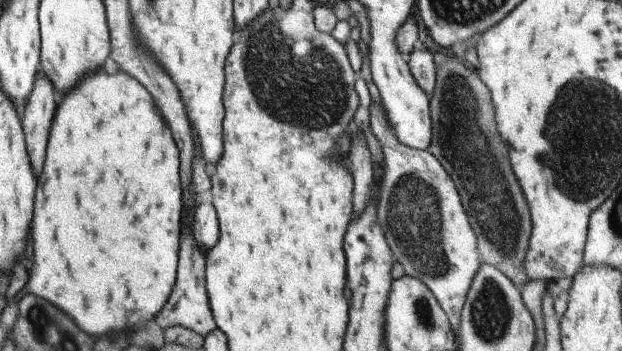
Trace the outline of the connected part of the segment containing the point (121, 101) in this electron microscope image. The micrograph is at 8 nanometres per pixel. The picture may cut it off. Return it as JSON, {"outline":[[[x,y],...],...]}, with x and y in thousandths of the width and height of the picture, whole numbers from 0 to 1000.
{"outline":[[[162,197],[133,222],[132,234],[121,242],[119,256],[92,271],[92,305],[80,362],[74,450],[58,524],[55,615],[51,618],[53,744],[56,749],[47,758],[47,795],[32,840],[50,832],[59,846],[74,852],[79,863],[88,863],[98,886],[114,897],[133,943],[146,954],[166,954],[178,943],[230,932],[243,903],[249,903],[260,883],[275,826],[280,823],[288,749],[286,715],[296,590],[289,507],[289,430],[278,396],[273,362],[267,353],[260,322],[249,305],[240,259],[201,202],[188,202],[185,214],[177,214]]]}

